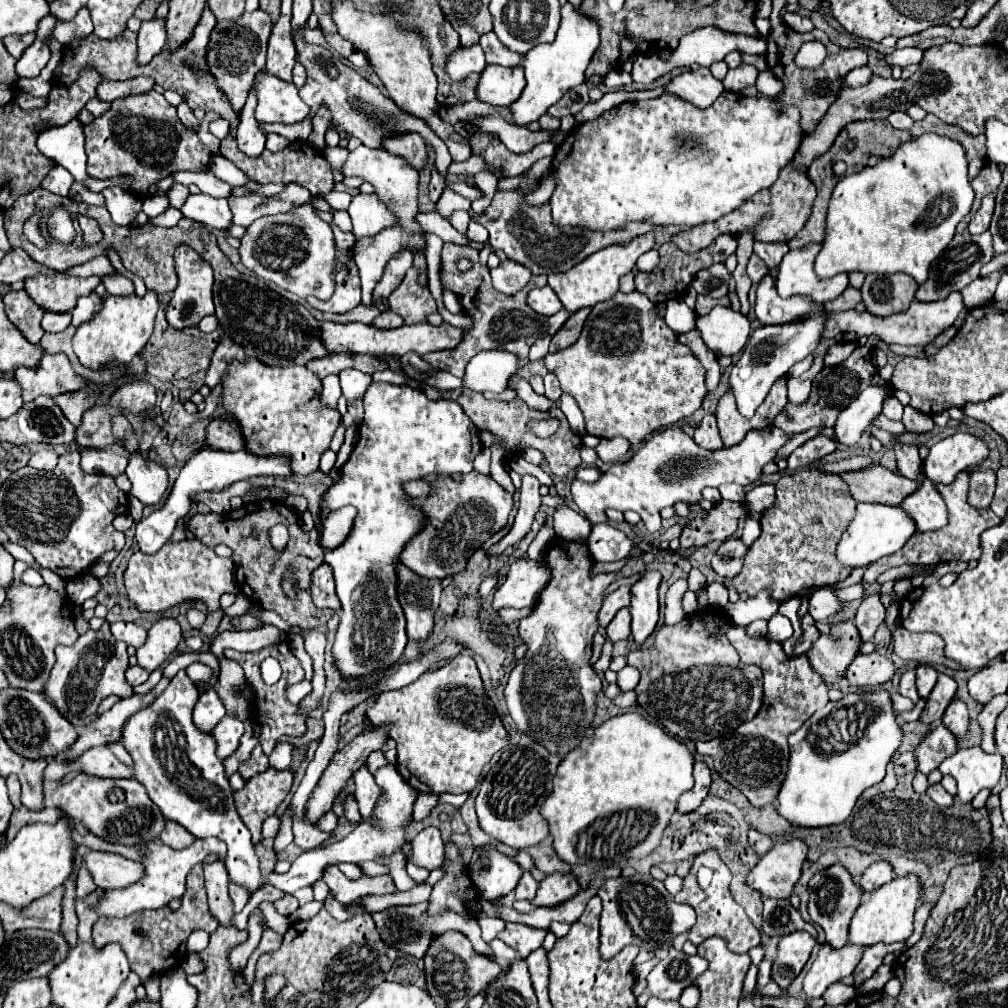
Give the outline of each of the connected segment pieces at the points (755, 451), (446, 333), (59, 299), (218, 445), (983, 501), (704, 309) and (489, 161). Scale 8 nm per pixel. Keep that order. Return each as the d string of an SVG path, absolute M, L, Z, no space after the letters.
M672 425L664 431L650 435L640 449L634 451L632 459L610 465L596 483L584 483L572 479L572 497L579 509L586 513L592 525L604 523L606 509L616 507L618 511L636 511L647 529L656 532L661 527L660 512L676 501L696 503L702 499L704 487L720 487L722 483L752 485L758 481L762 467L776 457L776 451L788 441L788 435L778 427L748 433L732 449L706 451L698 447L680 427Z
M328 321L320 323L320 339L324 341L324 347L328 349L328 353L368 353L374 357L380 357L380 355L402 357L406 353L416 353L424 357L426 353L432 353L432 351L458 347L462 337L464 337L464 331L448 323L442 323L438 327L430 323L416 323L416 325L402 325L398 329L376 329L364 323L346 323L346 325L328 323Z
M32 275L24 279L24 291L44 311L68 313L76 307L80 295L90 295L100 283L100 277L72 277L72 275Z
M216 415L206 427L206 445L220 451L240 451L242 435L224 415Z
M976 471L970 475L968 487L968 503L976 509L986 509L994 497L994 471Z
M698 295L698 299L696 299L696 315L706 315L706 313L710 313L710 309L712 307L716 307L716 305L722 305L722 307L730 307L730 301L728 301L728 297L722 297L722 299L714 299L714 297L708 297L708 295Z
M492 133L492 143L488 149L482 151L482 159L498 179L506 179L506 177L518 177L526 173L538 159L554 157L554 153L556 153L556 143L540 143L528 153L514 155L502 145L498 135Z

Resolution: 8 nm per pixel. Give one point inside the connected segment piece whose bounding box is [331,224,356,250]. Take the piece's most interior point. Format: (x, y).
(344, 240)

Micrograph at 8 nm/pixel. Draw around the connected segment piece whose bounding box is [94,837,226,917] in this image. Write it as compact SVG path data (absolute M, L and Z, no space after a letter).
M216 837L196 839L190 847L180 849L180 851L164 845L160 839L148 841L148 845L138 845L138 849L144 855L144 859L142 859L144 877L140 881L124 887L124 889L104 891L104 897L94 907L98 917L128 917L128 915L144 911L144 909L166 907L172 899L182 899L184 897L184 891L186 891L184 883L186 883L186 877L188 877L188 873L194 865L202 863L204 857L210 855L210 853L218 853L220 859L224 859L224 855L226 855L226 845Z

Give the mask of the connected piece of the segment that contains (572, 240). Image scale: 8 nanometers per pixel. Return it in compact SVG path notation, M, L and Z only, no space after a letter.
M510 189L510 191L496 191L492 197L492 203L484 209L482 215L474 215L472 219L480 225L484 225L490 233L488 243L492 249L502 249L508 259L524 265L530 269L532 275L550 275L568 271L570 267L584 261L588 255L618 243L628 243L638 235L644 235L648 231L654 231L652 225L628 225L628 229L618 231L592 231L592 229L558 229L552 223L552 211L548 209L548 203L542 203L538 207L528 205L524 201L528 191L524 189Z

